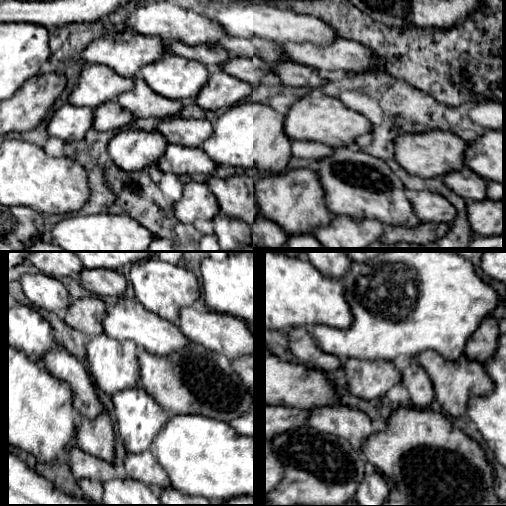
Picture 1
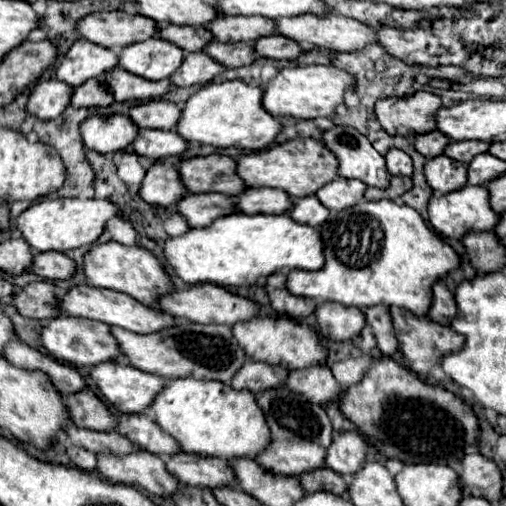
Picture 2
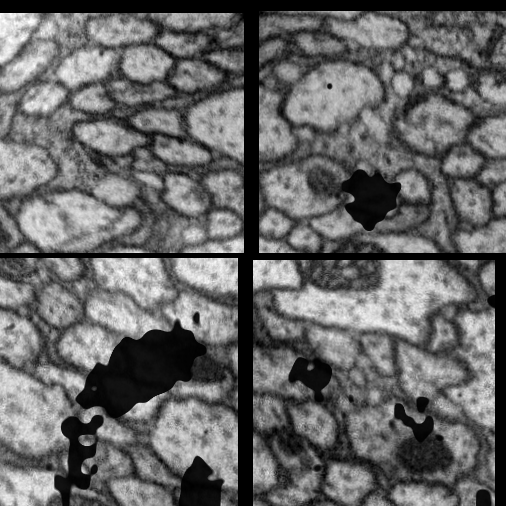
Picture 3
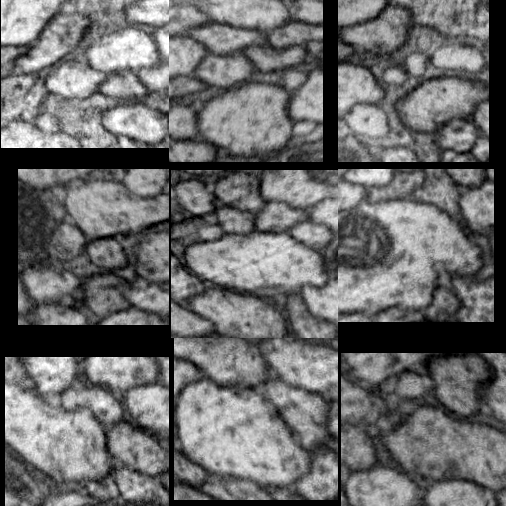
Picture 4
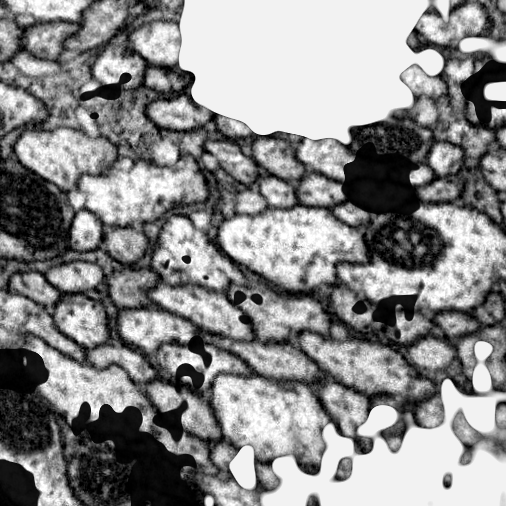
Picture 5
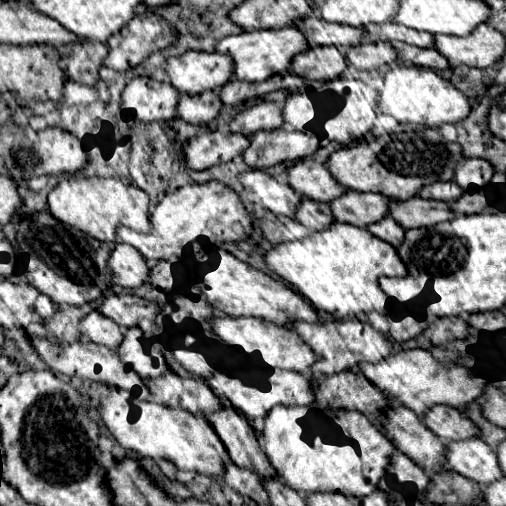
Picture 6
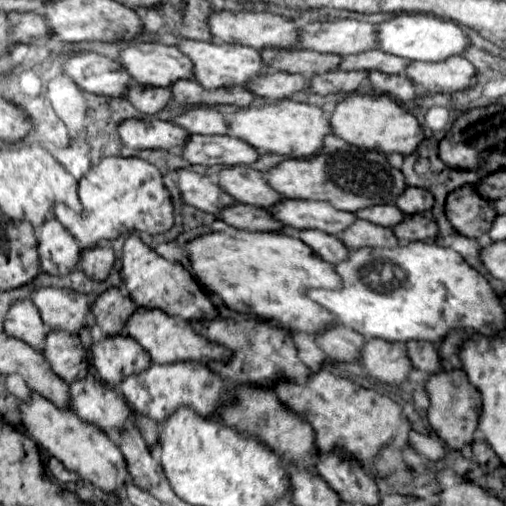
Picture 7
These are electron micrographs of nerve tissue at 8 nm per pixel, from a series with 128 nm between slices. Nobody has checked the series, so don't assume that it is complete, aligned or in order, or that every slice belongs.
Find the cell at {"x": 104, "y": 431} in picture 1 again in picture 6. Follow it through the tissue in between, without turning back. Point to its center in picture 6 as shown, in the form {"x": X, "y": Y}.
{"x": 242, "y": 444}

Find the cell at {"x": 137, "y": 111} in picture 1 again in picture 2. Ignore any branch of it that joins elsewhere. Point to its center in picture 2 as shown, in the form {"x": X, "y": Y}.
{"x": 125, "y": 87}

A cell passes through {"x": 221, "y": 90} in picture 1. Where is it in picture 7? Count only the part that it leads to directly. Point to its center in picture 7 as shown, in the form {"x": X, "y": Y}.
{"x": 278, "y": 85}

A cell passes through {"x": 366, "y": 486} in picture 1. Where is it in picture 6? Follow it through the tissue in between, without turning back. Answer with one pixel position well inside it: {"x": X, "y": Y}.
{"x": 475, "y": 459}

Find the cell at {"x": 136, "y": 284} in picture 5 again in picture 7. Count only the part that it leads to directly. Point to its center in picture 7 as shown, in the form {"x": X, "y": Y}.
{"x": 112, "y": 310}

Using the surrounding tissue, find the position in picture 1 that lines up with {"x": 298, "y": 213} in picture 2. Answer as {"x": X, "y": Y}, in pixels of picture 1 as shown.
{"x": 329, "y": 266}

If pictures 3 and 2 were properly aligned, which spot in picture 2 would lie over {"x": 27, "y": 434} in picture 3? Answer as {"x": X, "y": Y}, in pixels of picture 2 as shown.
{"x": 42, "y": 437}

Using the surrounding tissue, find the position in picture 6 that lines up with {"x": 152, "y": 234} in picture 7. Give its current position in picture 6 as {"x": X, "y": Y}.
{"x": 250, "y": 252}

